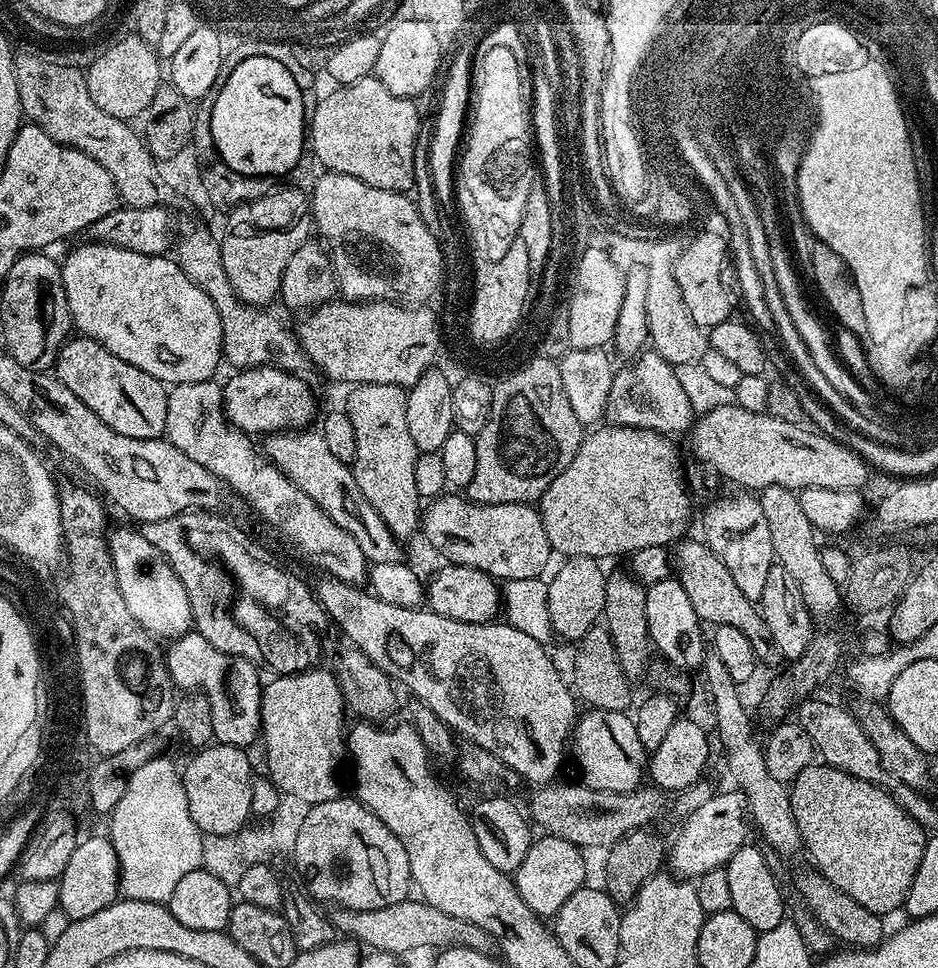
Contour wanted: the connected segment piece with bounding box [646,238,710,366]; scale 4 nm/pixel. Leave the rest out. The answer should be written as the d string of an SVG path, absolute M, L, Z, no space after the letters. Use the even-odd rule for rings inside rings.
M660 238L651 245L646 263L646 290L648 291L648 331L650 348L670 365L694 363L701 360L710 347L705 329L699 328L686 310L682 286L678 286L676 260L680 257L681 241Z

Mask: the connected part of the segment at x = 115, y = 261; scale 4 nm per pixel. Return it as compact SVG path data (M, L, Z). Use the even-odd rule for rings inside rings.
M83 243L62 260L60 270L75 331L106 346L122 362L146 370L166 386L213 379L224 355L222 322L214 302L180 269L179 263L167 255L147 256L109 244Z

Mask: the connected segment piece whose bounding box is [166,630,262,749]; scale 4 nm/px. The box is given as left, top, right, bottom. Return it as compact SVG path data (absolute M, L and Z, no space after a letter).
M195 630L185 636L175 637L166 648L168 673L173 685L180 690L199 690L210 702L210 718L214 722L214 740L218 744L229 744L247 749L248 744L257 743L261 735L260 693L261 673L255 664L244 657L230 656L212 648L206 638Z

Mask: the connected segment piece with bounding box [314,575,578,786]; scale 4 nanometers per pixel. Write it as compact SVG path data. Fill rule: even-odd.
M325 575L324 580L320 580L314 584L314 593L320 601L321 606L325 610L329 621L333 625L340 627L344 631L344 636L349 645L358 648L362 654L366 654L366 658L370 658L370 662L374 662L380 667L384 673L389 676L401 689L409 688L413 692L412 696L417 700L421 700L433 710L450 728L457 737L465 740L472 740L478 746L482 746L485 750L490 750L495 758L500 758L510 770L517 773L521 781L529 780L532 786L543 786L553 783L557 779L556 776L560 772L560 763L564 760L564 752L569 751L570 741L572 738L572 729L576 727L578 719L578 711L576 712L577 697L574 695L573 689L570 687L569 681L562 673L556 669L554 661L548 657L548 652L543 643L535 641L529 635L524 634L522 630L516 629L507 622L493 622L490 624L471 624L470 622L458 622L449 616L443 616L437 612L429 610L427 607L420 606L415 608L403 608L402 606L394 606L390 602L382 602L378 597L372 595L371 591L365 590L363 587L347 584L345 580L336 580L330 575Z

